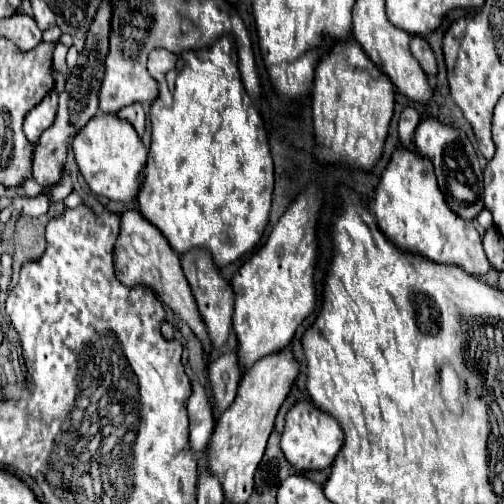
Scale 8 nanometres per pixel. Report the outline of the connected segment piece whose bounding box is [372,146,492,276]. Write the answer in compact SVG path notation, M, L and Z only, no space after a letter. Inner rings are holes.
M404 146L392 152L374 190L372 210L382 232L406 252L422 254L440 264L458 264L472 276L482 276L492 268L482 246L482 236L470 220L462 220L456 212L450 212L438 188L434 166L424 156L418 156L418 152L410 152Z

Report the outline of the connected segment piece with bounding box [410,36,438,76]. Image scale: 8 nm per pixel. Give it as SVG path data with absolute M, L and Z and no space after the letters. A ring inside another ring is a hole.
M412 36L412 44L410 44L410 50L412 50L412 56L418 60L418 64L422 66L422 70L428 74L428 76L434 76L438 70L436 70L436 58L428 46L426 40L418 40L418 36Z

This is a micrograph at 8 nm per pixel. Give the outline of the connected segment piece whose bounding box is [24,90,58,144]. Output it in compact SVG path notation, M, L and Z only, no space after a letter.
M54 90L48 92L46 98L28 112L28 116L24 118L24 134L32 144L36 144L40 134L46 128L50 128L50 124L54 124L56 112L58 112L58 92Z

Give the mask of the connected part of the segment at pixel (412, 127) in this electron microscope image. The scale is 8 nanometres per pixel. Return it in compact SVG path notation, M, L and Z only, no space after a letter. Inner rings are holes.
M406 106L398 121L398 134L400 134L400 142L404 146L410 146L412 144L412 137L420 122L420 114L418 110L413 106Z

